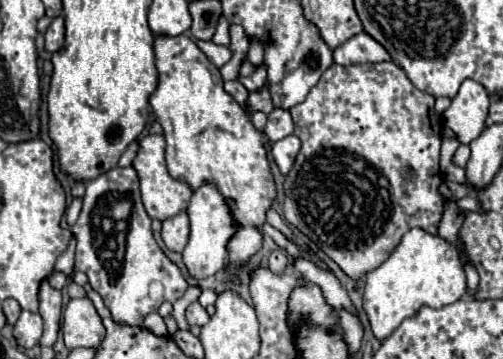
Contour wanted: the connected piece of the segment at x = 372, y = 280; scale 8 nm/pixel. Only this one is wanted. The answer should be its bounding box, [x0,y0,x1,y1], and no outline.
[364,229,466,339]

